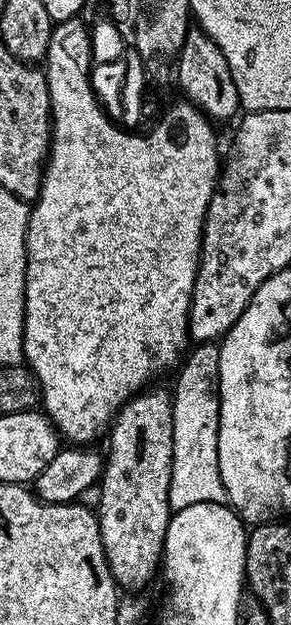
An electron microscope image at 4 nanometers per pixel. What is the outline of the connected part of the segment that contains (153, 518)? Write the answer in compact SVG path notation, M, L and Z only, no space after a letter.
M146 389L133 398L127 400L122 405L117 414L113 416L113 422L107 432L107 440L109 439L109 455L107 451L107 458L103 463L103 470L99 480L99 486L103 489L103 501L97 506L97 520L99 521L99 529L101 530L101 540L103 541L103 553L107 557L107 565L109 572L113 575L113 582L117 584L118 588L125 593L137 593L137 590L152 577L153 574L158 574L159 564L163 559L163 552L165 550L165 534L167 533L167 525L169 524L169 517L171 508L169 506L169 486L171 485L171 469L173 468L173 396L168 390L152 391Z

